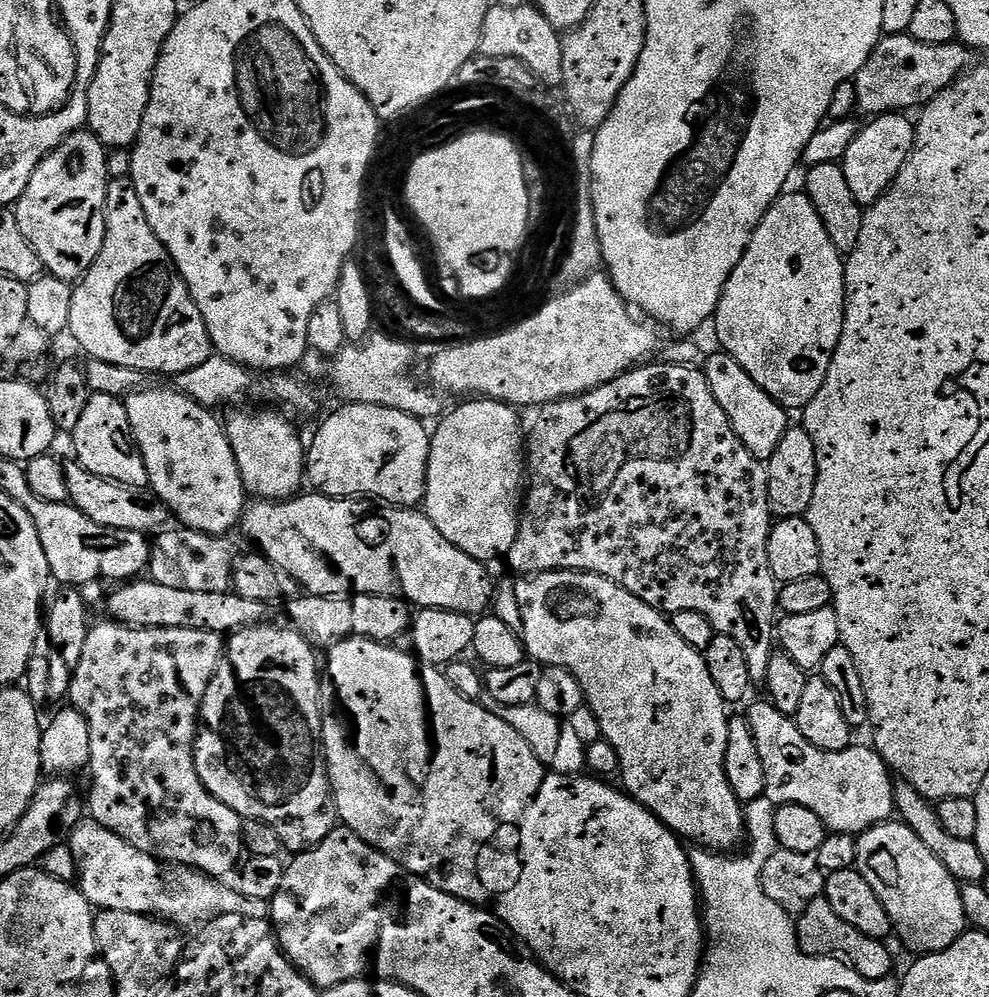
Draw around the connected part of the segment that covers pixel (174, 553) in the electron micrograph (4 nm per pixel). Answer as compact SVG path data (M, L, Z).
M183 526L168 531L161 531L152 544L152 558L146 569L150 579L162 586L174 586L174 590L226 592L232 588L232 565L238 559L238 551L231 539Z

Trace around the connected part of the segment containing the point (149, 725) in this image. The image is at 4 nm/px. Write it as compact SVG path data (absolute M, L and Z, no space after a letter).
M104 618L101 624L93 623L88 629L86 646L82 646L82 658L78 662L78 670L67 694L71 707L79 710L90 726L90 773L92 772L93 780L92 797L89 798L88 804L92 807L91 819L97 820L99 824L106 826L106 830L118 834L118 838L130 842L130 846L138 846L138 850L150 854L156 860L162 860L166 864L183 864L185 868L197 868L199 872L217 878L227 877L227 872L235 873L246 852L244 820L234 809L214 798L214 794L206 790L196 769L196 733L200 704L204 701L204 695L224 655L225 647L225 637L219 632L181 628L134 628L111 618Z

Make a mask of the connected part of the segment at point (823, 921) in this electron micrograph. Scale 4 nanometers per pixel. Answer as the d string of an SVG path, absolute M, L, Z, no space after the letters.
M823 898L810 902L804 913L795 921L796 937L800 943L800 949L807 956L834 956L838 960L851 964L858 974L862 974L871 980L887 980L892 973L892 952L885 941L875 940L862 930L854 930L850 922L842 922L838 914L834 914L834 906Z

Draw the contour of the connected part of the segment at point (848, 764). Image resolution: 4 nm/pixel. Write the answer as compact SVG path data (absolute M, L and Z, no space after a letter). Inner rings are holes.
M770 702L753 704L747 709L746 719L766 770L764 795L770 802L814 810L829 833L859 834L893 819L894 776L875 747L853 746L841 752L823 752L804 737L793 717L782 714Z

